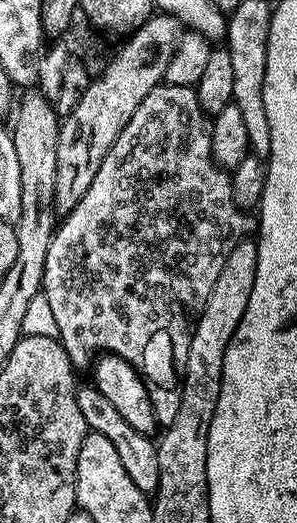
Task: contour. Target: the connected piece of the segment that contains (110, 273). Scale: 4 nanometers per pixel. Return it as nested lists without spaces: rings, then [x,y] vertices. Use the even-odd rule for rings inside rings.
[[[161,82],[157,88],[150,90],[150,94],[146,94],[146,98],[142,98],[142,106],[134,110],[134,118],[126,122],[122,134],[118,134],[114,146],[110,146],[102,166],[98,166],[98,174],[94,174],[90,190],[86,190],[82,202],[74,206],[72,213],[59,221],[56,231],[52,233],[50,246],[46,250],[42,300],[48,304],[49,313],[57,322],[57,337],[60,345],[66,350],[73,369],[81,370],[80,368],[86,367],[88,363],[89,367],[97,354],[121,356],[123,360],[133,364],[136,371],[144,377],[148,393],[152,396],[157,425],[167,426],[170,422],[174,422],[178,406],[182,402],[186,354],[190,350],[192,330],[196,327],[200,312],[206,306],[206,298],[210,298],[210,290],[214,290],[218,274],[222,274],[222,266],[226,266],[230,250],[238,240],[243,240],[249,235],[248,220],[244,216],[247,216],[245,209],[238,207],[234,202],[231,175],[212,157],[212,121],[204,113],[202,106],[198,106],[195,87],[187,88]]]

